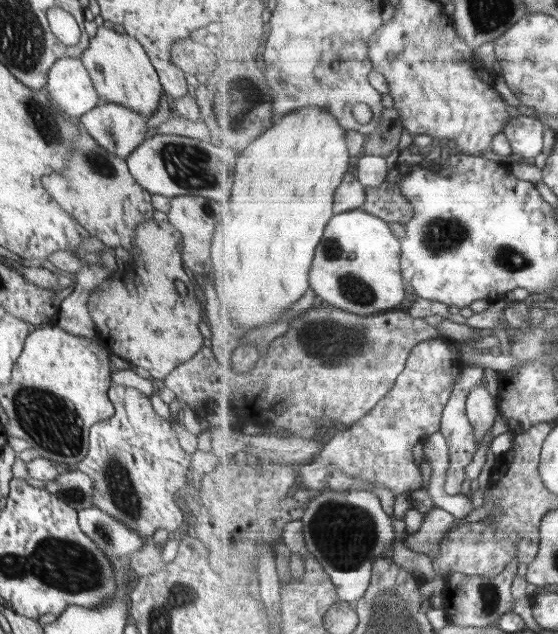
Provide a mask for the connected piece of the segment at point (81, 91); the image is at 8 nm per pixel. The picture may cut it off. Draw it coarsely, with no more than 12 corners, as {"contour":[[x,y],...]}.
{"contour":[[80,58],[54,62],[44,90],[67,117],[100,104]]}

